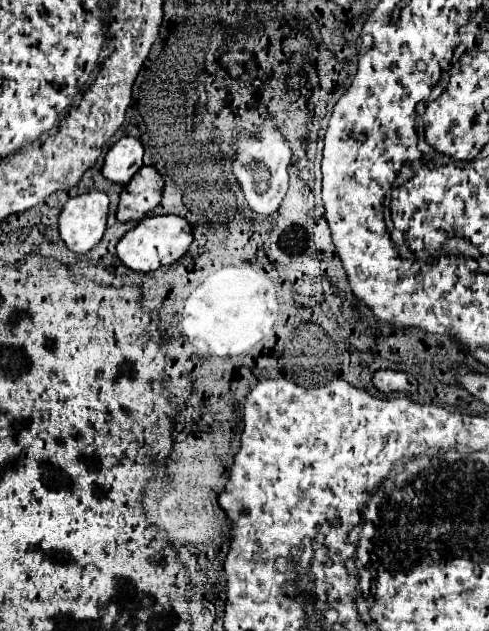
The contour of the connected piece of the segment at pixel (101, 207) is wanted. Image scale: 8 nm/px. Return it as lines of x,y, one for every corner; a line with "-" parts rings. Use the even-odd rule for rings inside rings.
89,191
65,203
59,215
59,233
73,253
87,253
101,241
107,209
109,199
103,191

